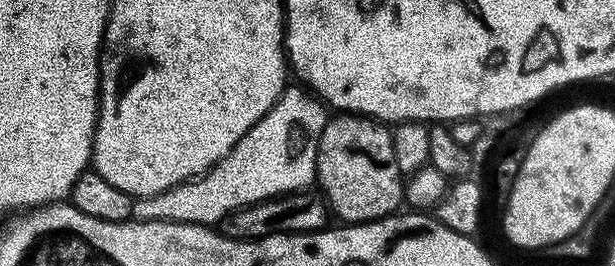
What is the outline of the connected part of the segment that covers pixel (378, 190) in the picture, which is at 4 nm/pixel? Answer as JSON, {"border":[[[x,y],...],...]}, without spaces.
{"border":[[[335,113],[318,141],[314,172],[317,189],[325,198],[329,213],[333,217],[335,214],[339,223],[375,222],[389,218],[403,205],[404,175],[396,168],[392,130],[377,118]]]}

